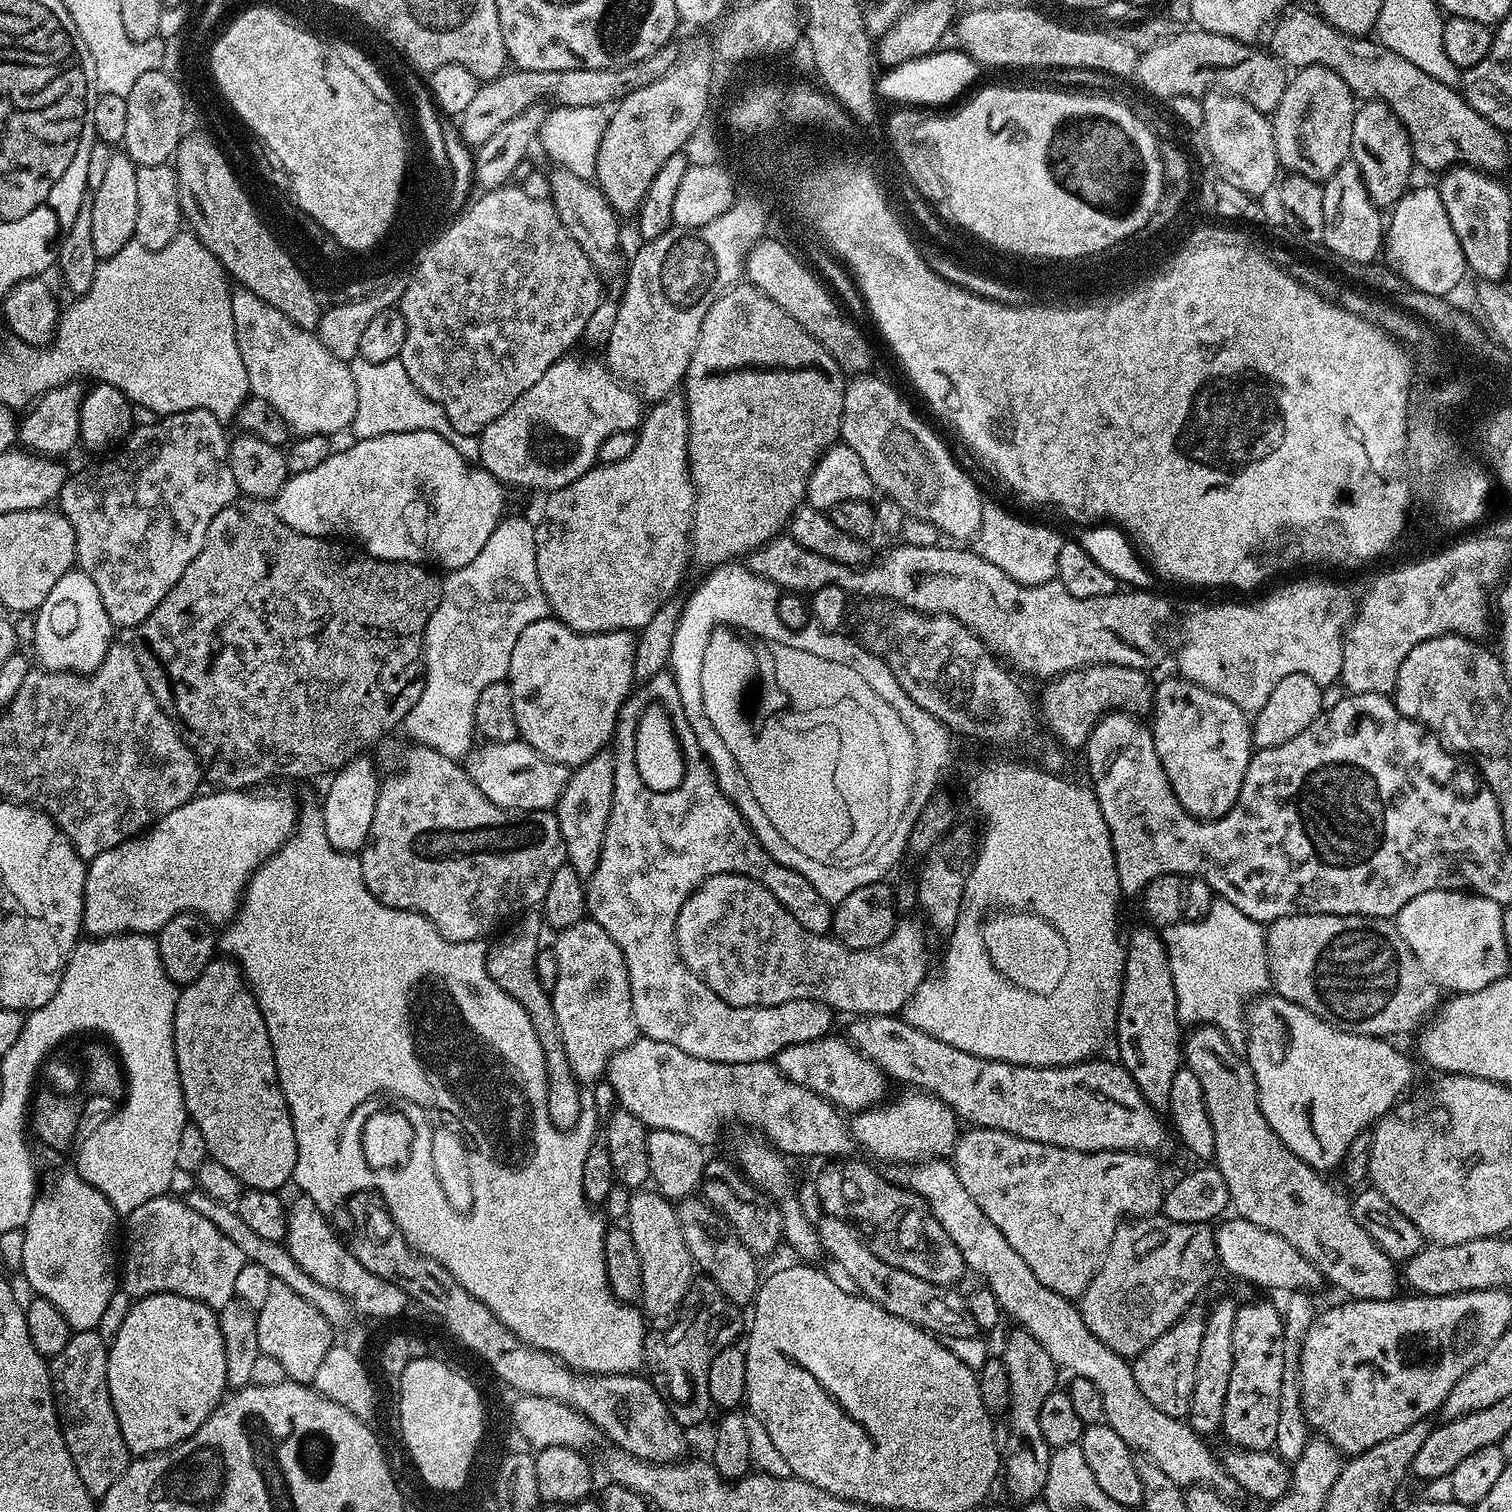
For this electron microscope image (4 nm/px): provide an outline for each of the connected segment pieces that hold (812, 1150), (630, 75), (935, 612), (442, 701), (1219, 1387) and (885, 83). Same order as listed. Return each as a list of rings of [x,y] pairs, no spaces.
[[[638,1038],[630,1046],[618,1050],[610,1058],[606,1080],[613,1087],[616,1103],[630,1114],[641,1120],[645,1128],[651,1130],[675,1130],[677,1134],[686,1134],[694,1142],[711,1146],[719,1134],[720,1128],[727,1124],[745,1124],[748,1128],[757,1128],[759,1135],[773,1145],[777,1152],[785,1157],[792,1156],[828,1156],[824,1158],[844,1158],[854,1148],[849,1121],[845,1113],[826,1098],[790,1082],[776,1069],[775,1063],[762,1062],[710,1062],[706,1058],[694,1058],[670,1042],[658,1042],[647,1038]]]
[[[669,42],[663,48],[659,48],[654,54],[650,54],[638,62],[627,64],[621,68],[562,70],[561,72],[539,72],[538,70],[505,71],[503,76],[495,76],[492,80],[485,80],[477,87],[470,106],[466,106],[466,110],[458,117],[458,129],[461,138],[469,146],[484,144],[486,138],[490,138],[490,134],[494,134],[494,130],[498,130],[498,126],[506,126],[506,122],[518,118],[518,114],[522,114],[530,106],[545,102],[544,100],[556,100],[552,102],[555,102],[562,108],[566,106],[594,106],[595,108],[604,108],[605,106],[615,105],[622,98],[626,98],[626,94],[630,94],[642,86],[650,86],[650,82],[658,82],[658,78],[665,76],[675,66],[678,59],[678,51],[676,52],[674,45],[675,43]]]
[[[781,534],[749,552],[746,566],[752,573],[764,577],[788,594],[811,594],[822,590],[822,586],[838,586],[838,590],[847,592],[852,598],[887,597],[911,608],[913,612],[927,612],[929,616],[953,616],[1017,673],[1029,672],[1032,676],[1051,678],[1075,668],[1083,668],[1086,664],[1117,664],[1152,670],[1164,656],[1160,631],[1171,618],[1172,608],[1162,597],[1155,596],[1155,591],[1118,590],[1102,598],[1074,598],[1074,594],[1070,594],[1070,590],[1066,590],[1066,586],[1062,586],[1057,579],[1044,584],[1020,584],[1010,578],[1006,570],[998,570],[994,562],[986,562],[986,558],[974,550],[968,549],[967,552],[964,546],[942,548],[937,545],[912,546],[901,542],[896,546],[885,556],[877,555],[863,566],[846,566],[842,562],[822,558],[822,554],[814,554],[794,543],[791,536]]]
[[[509,515],[500,521],[500,525],[490,534],[486,546],[482,546],[482,554],[474,558],[474,562],[466,562],[466,566],[453,568],[443,577],[440,589],[440,601],[428,625],[424,627],[424,654],[422,657],[422,675],[424,678],[424,689],[422,698],[414,702],[414,710],[406,714],[402,725],[403,731],[406,730],[413,736],[416,744],[425,744],[430,750],[438,750],[438,754],[446,754],[446,758],[457,762],[463,761],[474,747],[472,736],[477,735],[476,723],[474,722],[474,708],[478,706],[478,698],[482,695],[482,690],[499,680],[507,681],[508,671],[510,670],[510,654],[514,654],[514,642],[518,642],[518,634],[530,626],[530,622],[547,620],[550,616],[548,599],[542,590],[542,582],[538,580],[538,562],[536,561],[536,528],[528,520],[523,520],[520,516]]]
[[[1220,1300],[1206,1316],[1202,1350],[1198,1352],[1198,1374],[1186,1417],[1192,1429],[1205,1438],[1212,1438],[1215,1432],[1217,1435],[1224,1427],[1226,1390],[1230,1387],[1230,1370],[1234,1370],[1234,1318],[1237,1307],[1237,1301]]]
[[[946,48],[911,59],[889,67],[881,77],[877,77],[874,88],[883,100],[898,102],[900,106],[926,106],[922,108],[940,108],[956,99],[966,88],[970,87],[978,76],[980,66],[976,60],[970,58],[963,50]]]

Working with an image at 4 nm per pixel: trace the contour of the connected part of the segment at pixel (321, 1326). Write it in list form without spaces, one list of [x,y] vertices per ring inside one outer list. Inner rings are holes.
[[[279,1282],[273,1283],[270,1298],[256,1312],[256,1321],[260,1351],[270,1354],[284,1367],[289,1381],[311,1385],[322,1358],[326,1358],[334,1343],[331,1322],[290,1286]]]

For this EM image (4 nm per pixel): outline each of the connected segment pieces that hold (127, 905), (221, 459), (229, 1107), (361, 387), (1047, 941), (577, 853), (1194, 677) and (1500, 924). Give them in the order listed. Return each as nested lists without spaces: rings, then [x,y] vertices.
[[[208,790],[205,796],[197,794],[140,835],[87,861],[83,931],[92,938],[126,932],[156,934],[170,918],[183,912],[197,912],[213,926],[231,922],[240,909],[250,878],[291,838],[298,823],[298,807],[290,797],[260,791],[264,790]]]
[[[195,408],[195,409],[194,409],[194,410],[186,410],[186,411],[185,411],[185,412],[175,412],[175,413],[174,413],[174,414],[170,414],[170,415],[169,415],[169,416],[161,416],[161,417],[159,417],[159,418],[156,418],[156,419],[153,419],[153,421],[154,421],[154,422],[153,422],[153,424],[140,424],[140,423],[137,423],[137,424],[136,424],[136,425],[135,425],[135,427],[133,427],[133,429],[132,429],[132,431],[131,431],[131,432],[129,432],[129,433],[128,433],[128,435],[127,435],[127,436],[125,436],[125,437],[124,437],[124,439],[123,439],[123,441],[122,441],[122,443],[121,443],[121,444],[120,444],[120,445],[119,445],[119,447],[117,447],[117,448],[116,448],[116,449],[115,449],[115,451],[113,451],[113,452],[112,452],[112,453],[111,453],[111,454],[108,454],[108,455],[112,455],[112,454],[113,454],[113,456],[108,456],[108,457],[106,457],[106,458],[105,458],[105,460],[104,460],[104,461],[102,461],[102,462],[101,462],[101,464],[96,464],[96,465],[94,465],[94,466],[93,466],[93,468],[84,468],[84,469],[82,469],[82,470],[81,470],[81,472],[76,472],[76,473],[74,473],[74,474],[73,474],[73,476],[72,476],[72,473],[71,473],[71,475],[69,475],[69,476],[68,476],[68,477],[67,477],[67,479],[65,479],[65,481],[64,481],[64,485],[63,485],[63,486],[62,486],[62,490],[61,490],[61,491],[60,491],[60,495],[59,495],[59,497],[58,497],[58,508],[59,508],[59,511],[61,511],[61,512],[63,512],[63,514],[64,514],[64,516],[65,516],[65,517],[66,517],[66,519],[68,519],[68,521],[69,521],[69,522],[70,522],[70,526],[72,526],[72,527],[73,527],[73,528],[74,528],[74,538],[75,538],[75,539],[76,539],[76,564],[77,564],[77,565],[78,565],[78,568],[79,568],[79,571],[81,571],[81,572],[84,572],[84,573],[85,573],[85,574],[86,574],[86,575],[87,575],[87,576],[88,576],[88,577],[89,577],[89,578],[90,578],[90,582],[94,582],[94,586],[98,586],[98,594],[102,594],[102,606],[106,606],[106,614],[110,614],[110,618],[111,618],[111,619],[112,619],[112,623],[113,623],[113,625],[115,625],[115,627],[116,627],[116,628],[117,628],[117,629],[120,629],[120,628],[128,628],[128,630],[135,630],[135,629],[136,629],[136,628],[137,628],[137,626],[138,626],[138,625],[140,625],[140,623],[142,623],[142,621],[144,621],[144,620],[145,620],[145,618],[146,618],[146,617],[147,617],[147,616],[149,616],[149,615],[150,615],[150,614],[151,614],[151,612],[152,612],[152,611],[153,611],[153,610],[154,610],[154,606],[158,606],[158,602],[162,602],[162,598],[166,598],[166,594],[170,594],[170,590],[174,590],[174,582],[178,582],[178,578],[182,578],[182,574],[186,574],[186,566],[190,566],[190,562],[194,562],[194,558],[198,558],[198,554],[199,554],[199,553],[200,553],[200,551],[201,551],[201,550],[202,550],[202,546],[203,546],[203,545],[204,545],[204,543],[205,543],[205,542],[206,542],[206,530],[210,530],[210,522],[214,522],[214,514],[218,514],[218,510],[222,510],[222,509],[223,509],[223,508],[225,508],[225,507],[226,507],[226,506],[230,506],[230,505],[231,505],[231,504],[232,504],[232,503],[233,503],[233,502],[235,502],[235,501],[236,501],[236,499],[238,499],[238,489],[237,489],[237,486],[236,486],[236,483],[235,483],[235,482],[234,482],[234,470],[230,470],[230,462],[229,462],[229,461],[228,461],[228,445],[229,445],[229,443],[230,443],[230,436],[229,436],[229,433],[227,433],[227,434],[226,434],[226,433],[224,433],[224,428],[225,428],[225,425],[224,425],[224,424],[223,424],[223,423],[222,423],[222,422],[221,422],[221,421],[220,421],[220,420],[219,420],[219,419],[218,419],[218,417],[216,417],[216,416],[215,416],[215,415],[214,415],[214,414],[210,414],[210,410],[202,410],[202,409],[201,409],[201,408]]]
[[[213,958],[206,966],[206,970],[202,970],[202,974],[198,974],[198,978],[194,978],[179,989],[174,1010],[174,1054],[178,1062],[178,1078],[182,1082],[184,1108],[188,1111],[189,1121],[196,1124],[198,1130],[202,1130],[202,1138],[208,1147],[209,1157],[222,1162],[222,1166],[226,1166],[226,1170],[230,1170],[230,1174],[234,1174],[240,1179],[240,1183],[245,1189],[279,1193],[280,1187],[292,1180],[294,1166],[298,1162],[298,1142],[294,1138],[294,1122],[290,1118],[288,1103],[282,1094],[282,1086],[278,1082],[278,1070],[274,1062],[274,1050],[270,1046],[270,1034],[266,1030],[266,1022],[260,1013],[256,995],[252,993],[248,981],[244,979],[244,973],[240,971],[240,965],[235,960]]]
[[[357,358],[351,361],[350,367],[358,394],[358,406],[350,425],[350,432],[353,432],[356,440],[378,438],[382,434],[430,430],[446,438],[446,442],[450,442],[450,446],[454,446],[454,450],[458,450],[458,454],[462,454],[465,460],[479,461],[479,436],[454,430],[442,406],[430,402],[430,398],[426,398],[426,394],[422,394],[422,390],[418,390],[414,382],[410,382],[410,374],[406,374],[406,366],[402,366],[399,358],[390,362],[366,362]]]
[[[1021,911],[1010,914],[1004,926],[1003,920],[996,916],[992,921],[983,925],[984,945],[996,966],[996,971],[1007,978],[1018,988],[1025,988],[1027,992],[1041,992],[1051,989],[1056,984],[1061,972],[1064,972],[1065,955],[1062,952],[1061,937],[1055,928],[1046,920]]]
[[[605,750],[594,754],[586,762],[575,765],[571,769],[566,786],[562,790],[560,800],[554,809],[558,822],[558,830],[562,830],[562,842],[566,846],[566,863],[579,876],[590,877],[598,866],[598,858],[602,854],[602,842],[606,838],[606,822],[610,822],[610,806],[614,802],[614,758],[611,751]]]
[[[1304,580],[1301,584],[1288,584],[1253,604],[1216,604],[1213,608],[1202,609],[1201,612],[1192,612],[1184,620],[1184,641],[1181,642],[1180,653],[1176,656],[1176,664],[1180,667],[1179,675],[1222,698],[1230,698],[1230,702],[1234,702],[1234,706],[1238,706],[1245,714],[1254,714],[1262,706],[1266,706],[1266,698],[1270,698],[1274,686],[1278,686],[1278,682],[1282,682],[1286,674],[1306,674],[1321,686],[1337,683],[1344,670],[1344,637],[1353,616],[1354,600],[1352,604],[1352,596],[1346,589],[1339,588],[1336,584],[1315,584],[1312,580]]]
[[[1435,888],[1426,894],[1418,894],[1418,898],[1410,898],[1410,902],[1406,902],[1406,906],[1402,906],[1402,910],[1394,918],[1394,923],[1402,934],[1406,946],[1414,950],[1418,962],[1422,962],[1429,976],[1441,989],[1449,993],[1482,990],[1482,986],[1490,986],[1490,982],[1509,975],[1510,950],[1506,946],[1504,933],[1504,908],[1490,898],[1475,895],[1467,890]]]

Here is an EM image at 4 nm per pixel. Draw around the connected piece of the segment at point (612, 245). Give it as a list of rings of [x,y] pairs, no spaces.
[[[553,167],[547,173],[551,201],[556,207],[562,226],[568,228],[568,233],[582,246],[582,250],[601,277],[616,276],[625,271],[626,259],[620,253],[620,223],[621,217],[612,209],[610,202],[604,196],[603,190],[592,180],[578,178],[569,168]]]

